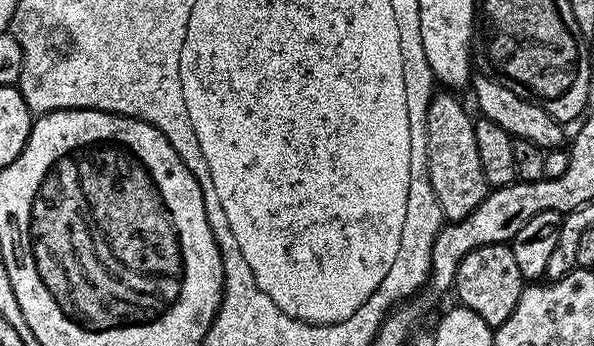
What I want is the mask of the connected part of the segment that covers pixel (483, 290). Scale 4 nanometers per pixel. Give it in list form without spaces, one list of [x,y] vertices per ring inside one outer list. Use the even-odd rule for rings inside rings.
[[[491,244],[482,246],[466,258],[458,266],[458,274],[454,285],[454,296],[465,308],[474,310],[482,322],[486,322],[493,330],[500,328],[510,314],[514,314],[514,306],[518,306],[518,298],[523,294],[526,281],[522,270],[518,270],[518,261],[514,259],[508,244]]]

